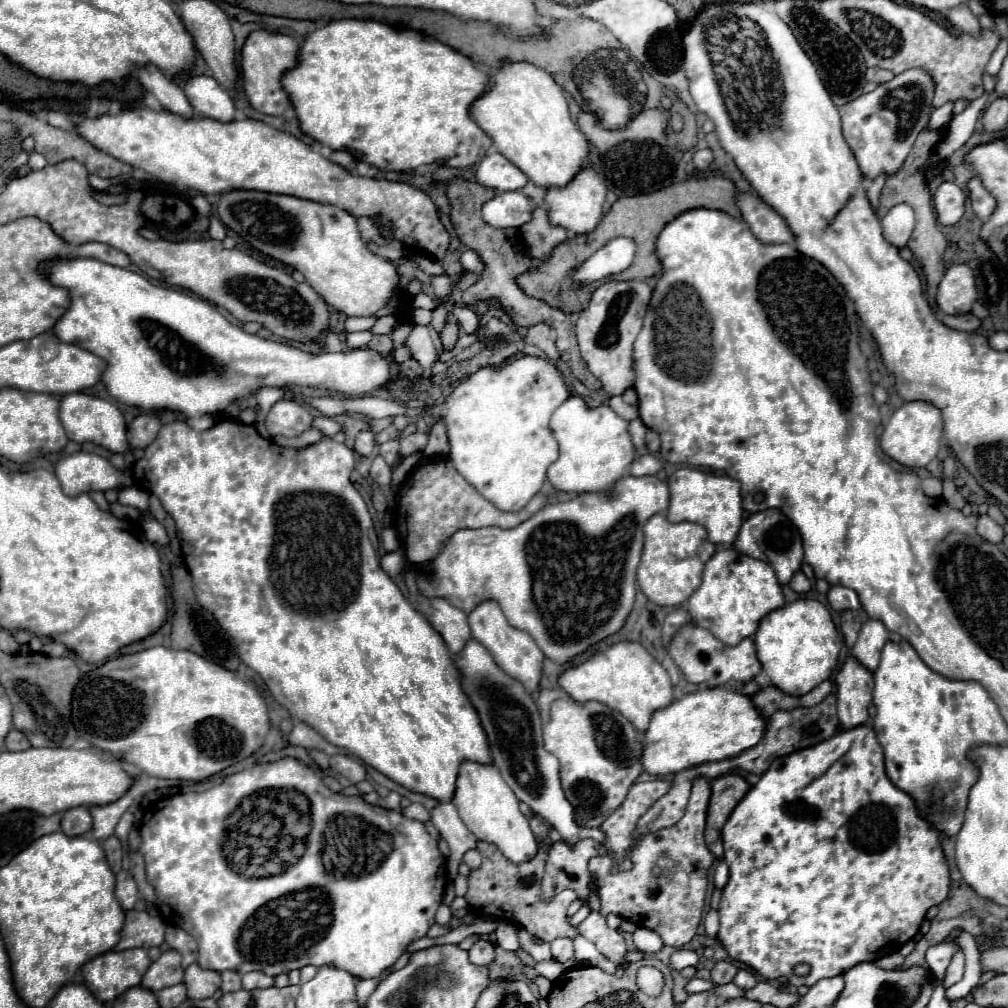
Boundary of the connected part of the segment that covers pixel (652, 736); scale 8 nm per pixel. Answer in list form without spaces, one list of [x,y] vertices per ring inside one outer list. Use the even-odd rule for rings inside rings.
[[[727,686],[697,690],[693,694],[687,694],[681,700],[675,700],[665,710],[657,710],[657,714],[653,714],[649,730],[643,734],[643,740],[641,740],[645,746],[641,762],[649,774],[675,774],[687,766],[699,766],[705,762],[733,758],[733,756],[741,754],[743,750],[753,748],[763,738],[765,728],[767,728],[767,722],[759,714],[751,696],[747,696],[735,688],[727,688]]]

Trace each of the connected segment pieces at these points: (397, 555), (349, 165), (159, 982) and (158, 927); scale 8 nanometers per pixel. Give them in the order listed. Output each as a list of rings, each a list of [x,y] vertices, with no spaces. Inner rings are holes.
[[[393,550],[393,552],[387,552],[383,558],[381,558],[381,566],[383,570],[389,574],[389,576],[397,576],[401,574],[403,566],[405,566],[405,554],[403,550]]]
[[[335,150],[335,152],[331,154],[331,160],[333,160],[335,164],[347,168],[347,170],[353,170],[353,168],[355,168],[355,158],[353,158],[353,154],[347,152],[347,150]]]
[[[167,950],[161,954],[159,960],[155,960],[149,970],[145,972],[145,978],[141,980],[141,986],[159,992],[167,986],[175,986],[183,980],[183,968],[181,968],[181,956],[175,950]]]
[[[129,910],[125,914],[125,924],[121,930],[121,940],[115,946],[117,952],[129,948],[153,948],[161,946],[165,940],[165,922],[149,912]]]

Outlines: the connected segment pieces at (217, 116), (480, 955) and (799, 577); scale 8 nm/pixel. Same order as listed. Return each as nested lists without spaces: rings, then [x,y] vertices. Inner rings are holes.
[[[191,76],[185,82],[185,96],[189,98],[193,110],[197,110],[203,118],[233,122],[235,120],[235,102],[231,94],[217,84],[211,76]]]
[[[477,940],[469,948],[469,958],[477,966],[489,966],[495,960],[495,946],[491,942],[487,942],[487,940]]]
[[[797,572],[797,574],[791,578],[789,586],[791,586],[795,592],[809,592],[809,590],[811,590],[811,582],[807,580],[807,576],[805,576],[803,572]]]

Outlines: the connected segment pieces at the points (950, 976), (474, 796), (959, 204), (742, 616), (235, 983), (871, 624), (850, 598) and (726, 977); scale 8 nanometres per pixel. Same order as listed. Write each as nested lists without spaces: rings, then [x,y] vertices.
[[[957,950],[957,952],[953,954],[951,964],[949,964],[949,968],[947,968],[947,974],[945,974],[945,978],[943,978],[943,984],[945,984],[947,988],[949,988],[951,984],[955,984],[955,982],[961,980],[961,976],[963,976],[963,966],[965,966],[965,954],[963,954],[963,950]]]
[[[463,762],[457,778],[457,790],[451,802],[455,804],[461,820],[475,834],[475,838],[495,844],[499,852],[513,864],[523,864],[537,856],[539,842],[531,832],[529,820],[519,810],[517,796],[513,794],[513,790],[509,790],[497,766]]]
[[[943,182],[937,192],[933,194],[933,204],[935,204],[935,214],[937,220],[943,226],[957,224],[965,212],[965,192],[959,184],[955,182]]]
[[[725,548],[715,552],[705,564],[703,582],[687,600],[687,610],[697,626],[707,628],[721,642],[735,646],[757,632],[759,620],[769,614],[769,610],[777,610],[783,604],[781,586],[767,562],[757,562],[735,548]]]
[[[233,970],[221,972],[221,990],[223,992],[235,992],[241,988],[241,976]]]
[[[867,620],[859,632],[859,638],[851,650],[851,654],[871,672],[877,670],[879,666],[879,656],[881,656],[881,650],[887,642],[887,636],[889,632],[885,630],[883,622],[877,622],[877,620]]]
[[[833,586],[829,590],[829,594],[827,594],[827,600],[829,600],[831,608],[837,610],[837,612],[843,612],[843,610],[859,610],[861,608],[857,594],[851,588],[845,588],[845,586]]]
[[[717,962],[711,970],[711,980],[715,984],[727,984],[733,980],[735,974],[737,974],[737,968],[731,962]]]

